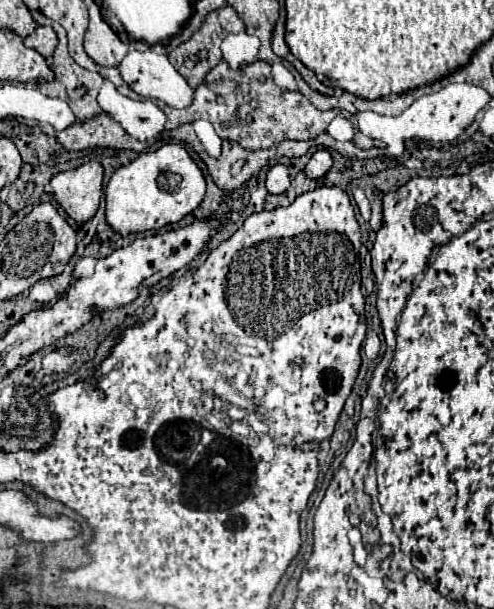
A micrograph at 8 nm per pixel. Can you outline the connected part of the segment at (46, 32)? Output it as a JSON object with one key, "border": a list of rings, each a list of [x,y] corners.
{"border":[[[37,26],[33,34],[29,34],[25,40],[27,48],[37,50],[43,58],[51,58],[55,46],[57,46],[57,34],[53,32],[51,26]]]}

